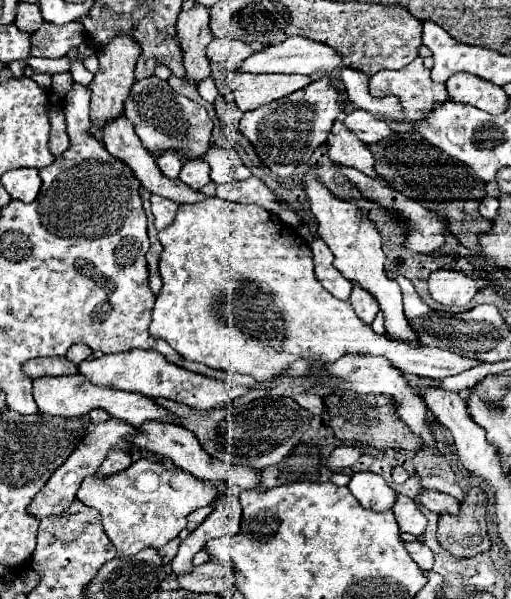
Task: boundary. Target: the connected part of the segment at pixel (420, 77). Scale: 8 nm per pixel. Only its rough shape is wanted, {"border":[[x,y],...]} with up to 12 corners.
{"border":[[420,56],[370,78],[372,96],[398,96],[406,120],[450,100]]}

